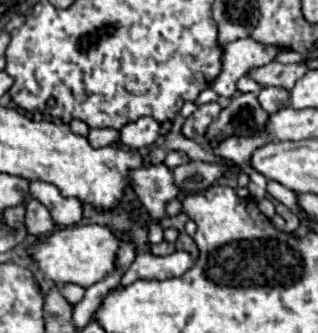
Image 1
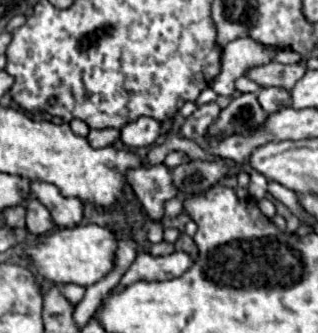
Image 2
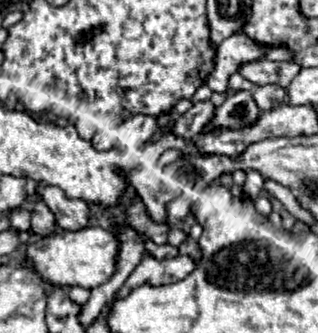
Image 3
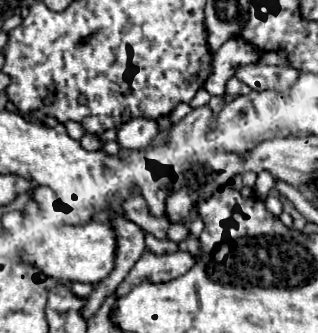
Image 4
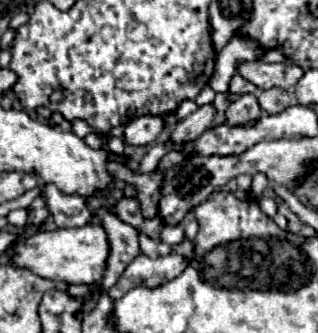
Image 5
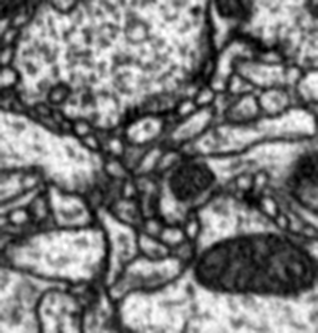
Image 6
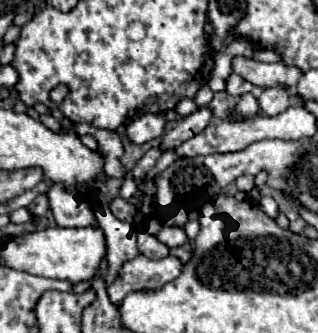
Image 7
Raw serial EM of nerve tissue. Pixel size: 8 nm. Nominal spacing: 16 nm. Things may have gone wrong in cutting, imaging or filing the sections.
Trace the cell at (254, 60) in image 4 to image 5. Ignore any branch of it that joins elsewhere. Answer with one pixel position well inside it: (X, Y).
(242, 50)

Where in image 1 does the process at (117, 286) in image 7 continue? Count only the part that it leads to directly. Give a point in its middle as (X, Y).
(146, 266)

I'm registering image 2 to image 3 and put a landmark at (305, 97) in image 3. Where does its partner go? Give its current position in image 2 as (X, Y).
(310, 100)

